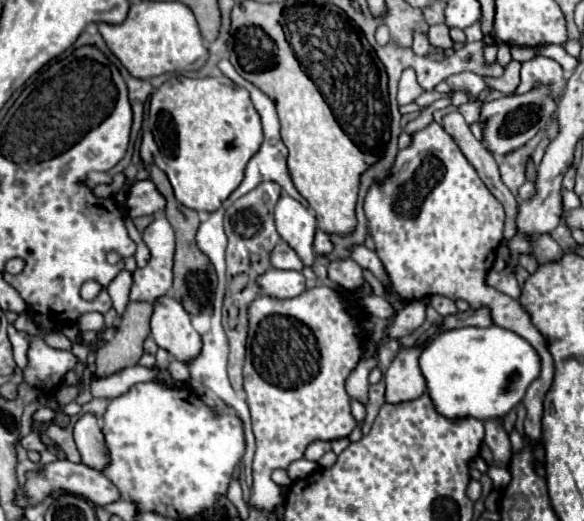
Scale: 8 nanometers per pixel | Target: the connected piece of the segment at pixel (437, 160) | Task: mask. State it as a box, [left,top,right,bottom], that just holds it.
[364,121,554,449]

